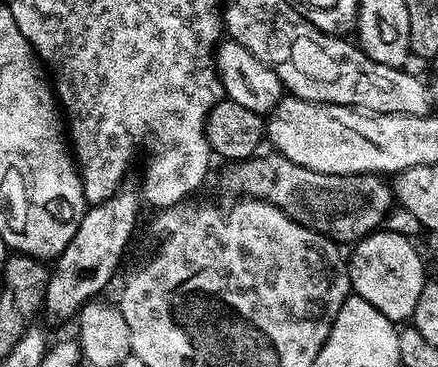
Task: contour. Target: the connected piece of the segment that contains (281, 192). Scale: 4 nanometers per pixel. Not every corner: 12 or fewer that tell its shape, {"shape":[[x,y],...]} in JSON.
{"shape":[[267,152],[227,182],[354,243],[384,225],[377,174],[322,174]]}

